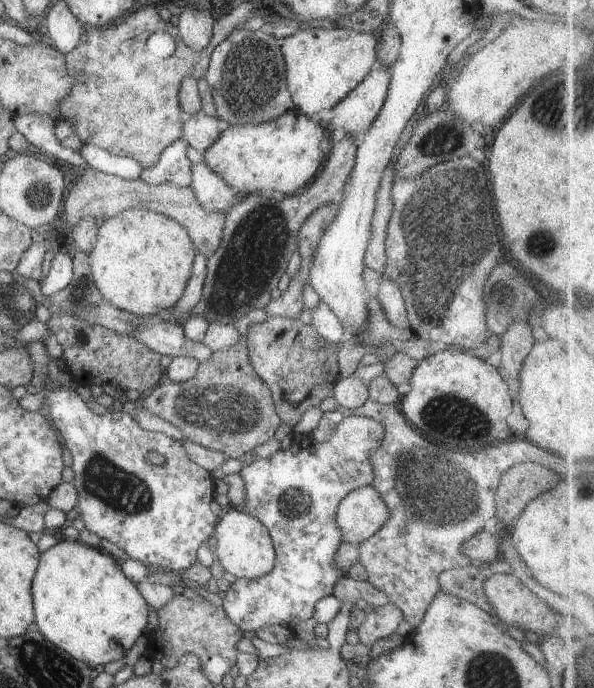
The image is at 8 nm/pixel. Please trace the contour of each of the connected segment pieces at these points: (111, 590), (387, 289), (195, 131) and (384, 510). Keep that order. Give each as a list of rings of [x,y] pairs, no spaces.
[[[60,539],[58,544],[40,553],[31,587],[35,623],[42,636],[93,670],[96,666],[101,669],[108,662],[124,658],[148,629],[149,604],[136,583],[124,575],[119,560],[101,548],[90,547],[78,540]]]
[[[381,280],[380,289],[374,295],[382,312],[386,314],[386,320],[398,328],[409,328],[404,298],[400,292],[400,286],[393,280]]]
[[[204,112],[184,117],[182,138],[192,148],[204,152],[223,134],[219,121],[217,117],[206,115]]]
[[[372,485],[353,490],[340,501],[336,511],[342,543],[359,545],[377,533],[390,517],[389,507]]]

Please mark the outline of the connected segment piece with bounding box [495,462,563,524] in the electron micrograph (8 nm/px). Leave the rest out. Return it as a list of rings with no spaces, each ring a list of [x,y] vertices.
[[[533,462],[514,465],[508,472],[504,473],[503,479],[495,492],[496,518],[498,518],[500,523],[508,522],[510,518],[512,518],[512,524],[518,522],[518,514],[522,514],[525,506],[528,506],[528,503],[537,496],[540,496],[540,494],[544,494],[544,492],[554,488],[562,478],[556,472],[552,472],[552,470],[548,470],[548,468]]]

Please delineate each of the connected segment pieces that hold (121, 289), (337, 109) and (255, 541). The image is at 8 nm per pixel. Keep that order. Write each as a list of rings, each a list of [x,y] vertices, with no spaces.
[[[129,208],[98,228],[89,266],[105,302],[134,316],[154,316],[174,308],[184,296],[196,253],[188,231],[176,220],[154,211]]]
[[[372,68],[370,74],[340,104],[334,105],[334,120],[330,122],[330,128],[346,128],[348,134],[364,134],[386,100],[390,78],[388,68]]]
[[[230,510],[217,522],[213,536],[216,538],[215,559],[220,561],[225,572],[238,579],[253,581],[268,574],[275,564],[273,540],[260,520],[240,510]]]

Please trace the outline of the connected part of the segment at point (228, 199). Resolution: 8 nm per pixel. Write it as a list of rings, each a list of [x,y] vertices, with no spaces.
[[[205,161],[192,163],[191,174],[190,187],[196,195],[198,204],[208,212],[226,214],[244,196],[237,188],[228,186],[218,174],[206,166]]]

